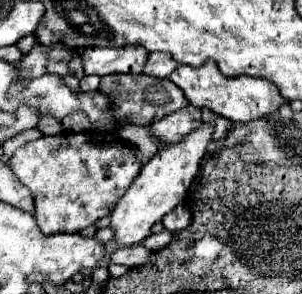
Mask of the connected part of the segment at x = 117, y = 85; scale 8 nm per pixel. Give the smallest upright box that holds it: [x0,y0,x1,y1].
[100,74,188,126]

